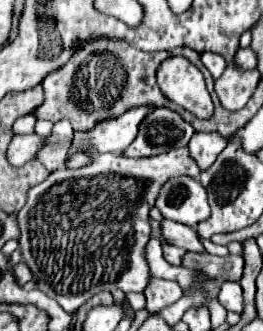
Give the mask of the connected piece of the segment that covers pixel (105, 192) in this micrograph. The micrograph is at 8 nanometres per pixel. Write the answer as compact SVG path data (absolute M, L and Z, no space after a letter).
M177 148L151 158L101 154L85 168L63 168L51 172L47 180L39 182L27 192L27 204L19 212L19 244L23 260L37 278L37 288L49 298L57 300L69 314L103 290L143 292L149 284L149 266L145 260L145 246L149 242L149 210L155 206L161 184L173 176L197 178L200 171L197 162L189 154L189 148Z

